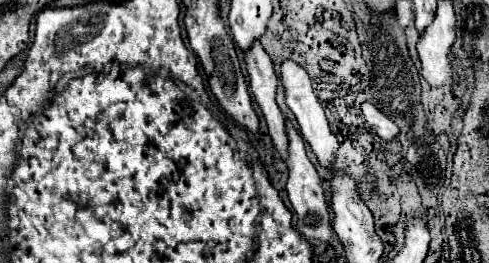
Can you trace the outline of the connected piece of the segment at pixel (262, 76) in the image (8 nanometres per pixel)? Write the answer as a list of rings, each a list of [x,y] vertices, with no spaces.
[[[255,40],[255,44],[251,44],[251,48],[245,52],[245,64],[247,64],[247,72],[249,72],[249,86],[267,120],[269,136],[273,138],[275,148],[285,158],[285,154],[287,154],[287,136],[285,136],[285,128],[283,128],[285,116],[279,110],[279,106],[275,104],[275,90],[277,90],[279,80],[273,70],[273,62],[259,40]]]

